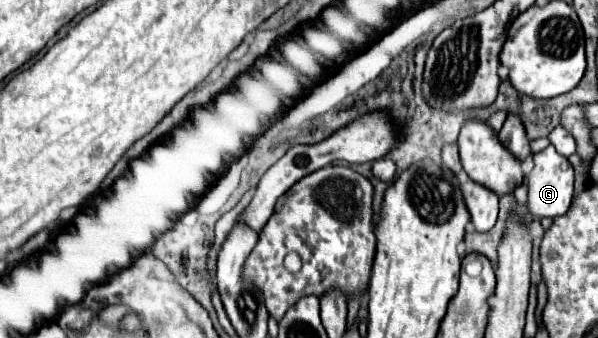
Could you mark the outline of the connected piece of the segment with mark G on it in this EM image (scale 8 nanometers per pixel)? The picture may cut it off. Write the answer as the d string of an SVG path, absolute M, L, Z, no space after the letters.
M552 145L534 155L534 167L526 173L524 181L528 187L528 211L534 217L558 217L570 209L570 201L574 195L574 169L566 157L556 153Z

